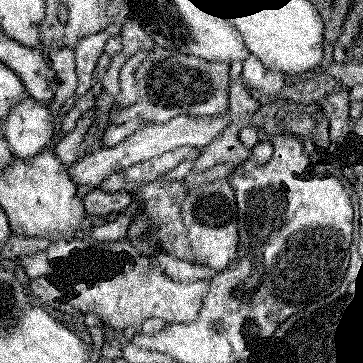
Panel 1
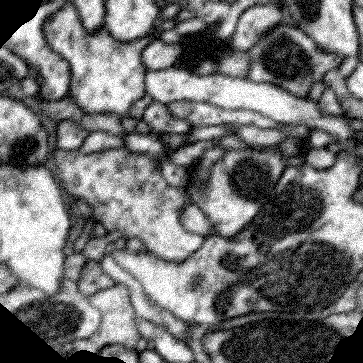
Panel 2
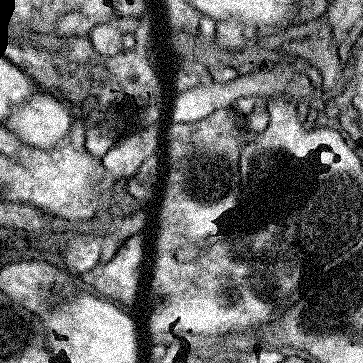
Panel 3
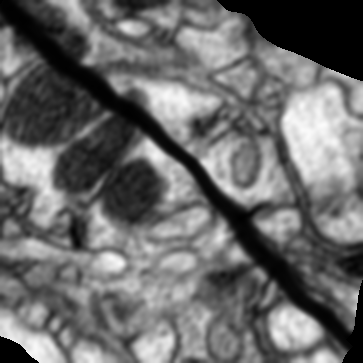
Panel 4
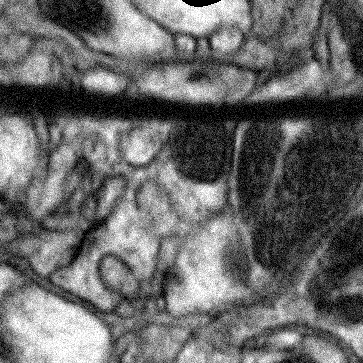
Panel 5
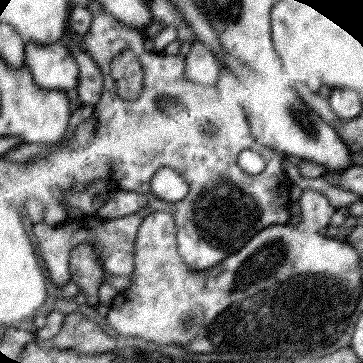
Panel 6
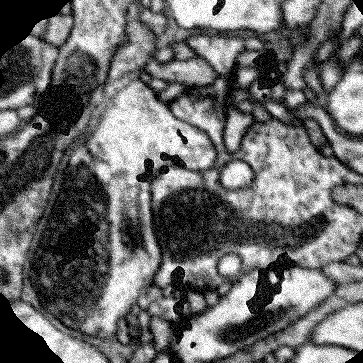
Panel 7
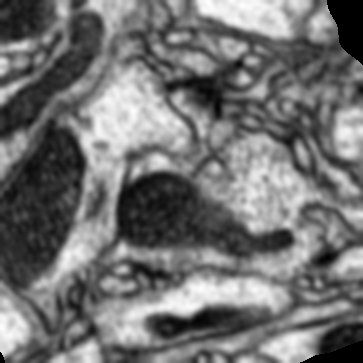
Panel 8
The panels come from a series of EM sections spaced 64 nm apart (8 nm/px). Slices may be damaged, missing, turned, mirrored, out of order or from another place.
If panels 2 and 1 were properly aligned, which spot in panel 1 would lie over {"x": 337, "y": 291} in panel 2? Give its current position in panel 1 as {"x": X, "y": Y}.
{"x": 343, "y": 261}

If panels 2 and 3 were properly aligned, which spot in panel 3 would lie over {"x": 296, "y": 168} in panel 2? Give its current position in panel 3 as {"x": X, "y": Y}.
{"x": 245, "y": 143}

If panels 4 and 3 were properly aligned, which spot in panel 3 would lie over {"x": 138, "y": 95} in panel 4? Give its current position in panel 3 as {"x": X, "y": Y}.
{"x": 225, "y": 304}

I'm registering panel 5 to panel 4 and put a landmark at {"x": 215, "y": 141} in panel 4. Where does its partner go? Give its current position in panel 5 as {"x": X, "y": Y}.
{"x": 153, "y": 272}

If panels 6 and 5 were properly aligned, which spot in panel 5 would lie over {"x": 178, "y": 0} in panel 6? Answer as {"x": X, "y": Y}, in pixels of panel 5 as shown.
{"x": 40, "y": 31}

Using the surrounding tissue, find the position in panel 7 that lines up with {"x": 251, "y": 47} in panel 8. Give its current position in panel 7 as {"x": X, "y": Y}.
{"x": 243, "y": 44}

